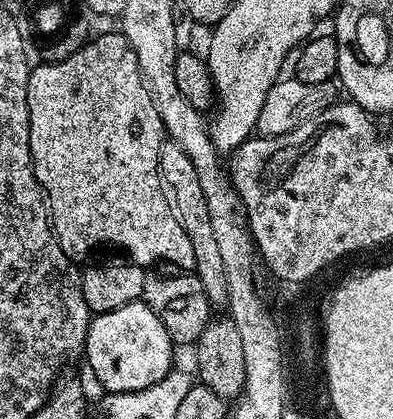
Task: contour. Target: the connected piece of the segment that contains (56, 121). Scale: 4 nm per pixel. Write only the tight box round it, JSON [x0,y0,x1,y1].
[28,33,196,273]

